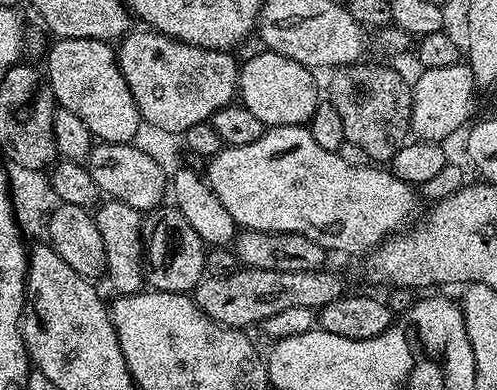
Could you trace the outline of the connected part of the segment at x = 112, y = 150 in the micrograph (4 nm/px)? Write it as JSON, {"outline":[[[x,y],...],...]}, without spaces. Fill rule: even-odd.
{"outline":[[[95,142],[90,148],[88,166],[92,173],[92,181],[96,181],[99,192],[110,199],[118,199],[124,205],[132,205],[132,209],[143,213],[155,211],[163,206],[168,195],[168,175],[164,167],[147,153],[141,152],[129,143]]]}

